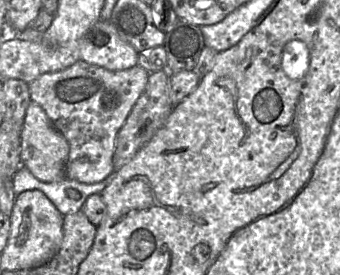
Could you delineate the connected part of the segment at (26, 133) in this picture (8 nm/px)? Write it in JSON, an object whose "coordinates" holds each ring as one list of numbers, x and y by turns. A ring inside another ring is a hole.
{"coordinates":[[31,101,27,107,21,130,21,162,42,182,57,182,65,178,69,143,53,126,44,109]]}

